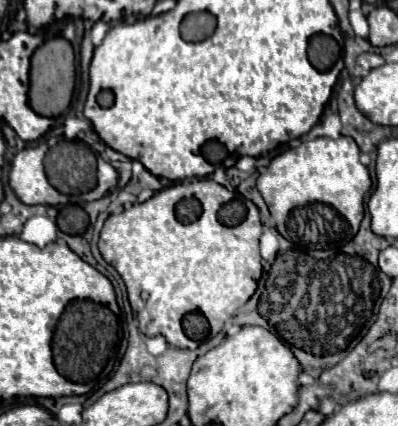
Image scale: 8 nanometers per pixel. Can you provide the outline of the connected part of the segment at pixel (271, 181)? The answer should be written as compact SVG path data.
M339 136L337 140L331 140L331 138L315 138L309 142L303 142L301 146L293 148L293 150L287 150L279 156L275 156L271 160L271 164L267 166L265 174L261 174L257 178L257 190L261 192L273 220L275 220L275 226L277 226L277 232L291 240L289 236L289 230L287 230L287 218L291 216L291 212L297 208L297 206L305 206L305 204L311 204L311 202L321 202L321 204L327 204L331 206L335 212L339 212L339 216L343 216L349 224L349 234L357 234L359 230L359 224L363 220L363 198L365 194L369 192L371 188L371 178L369 178L369 172L367 168L359 162L359 146L355 144L353 138L349 136Z

